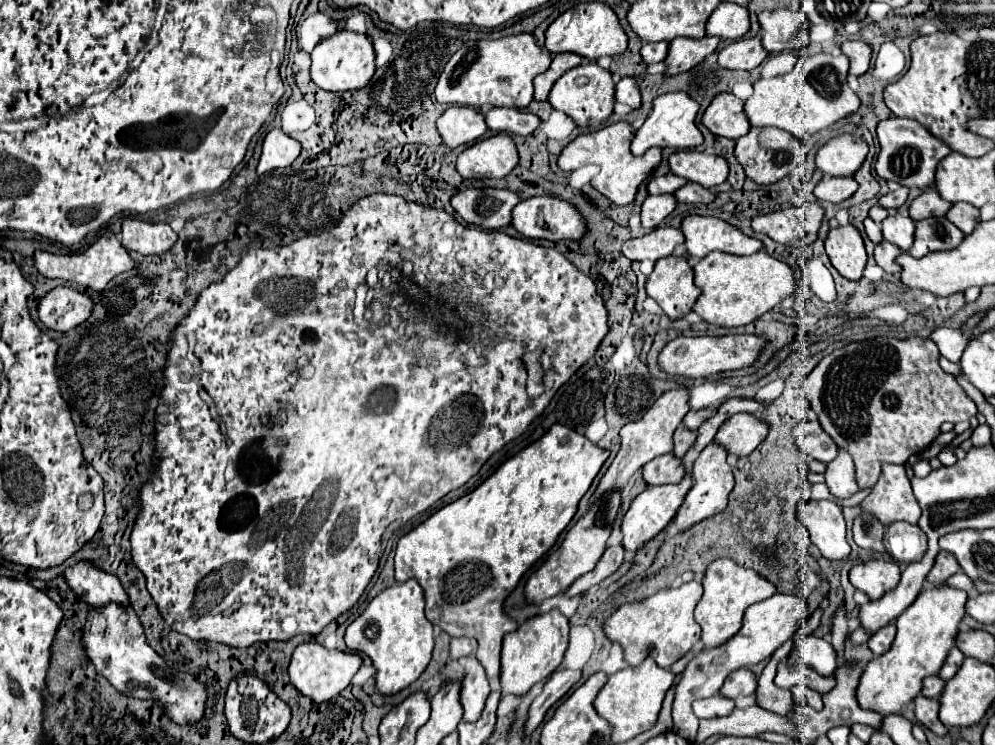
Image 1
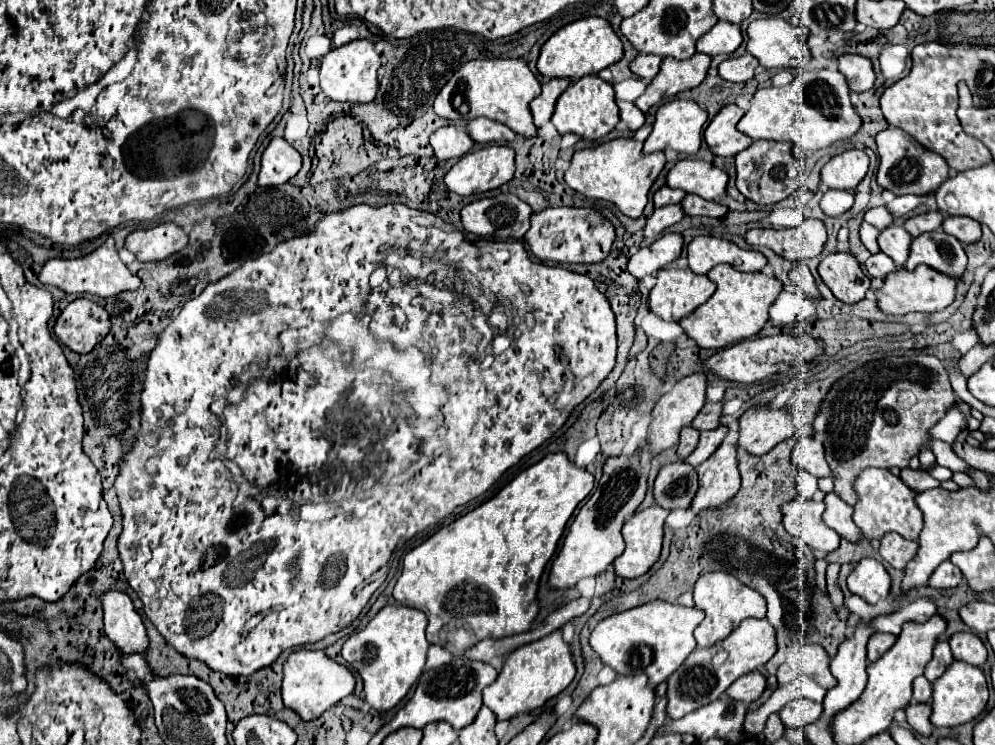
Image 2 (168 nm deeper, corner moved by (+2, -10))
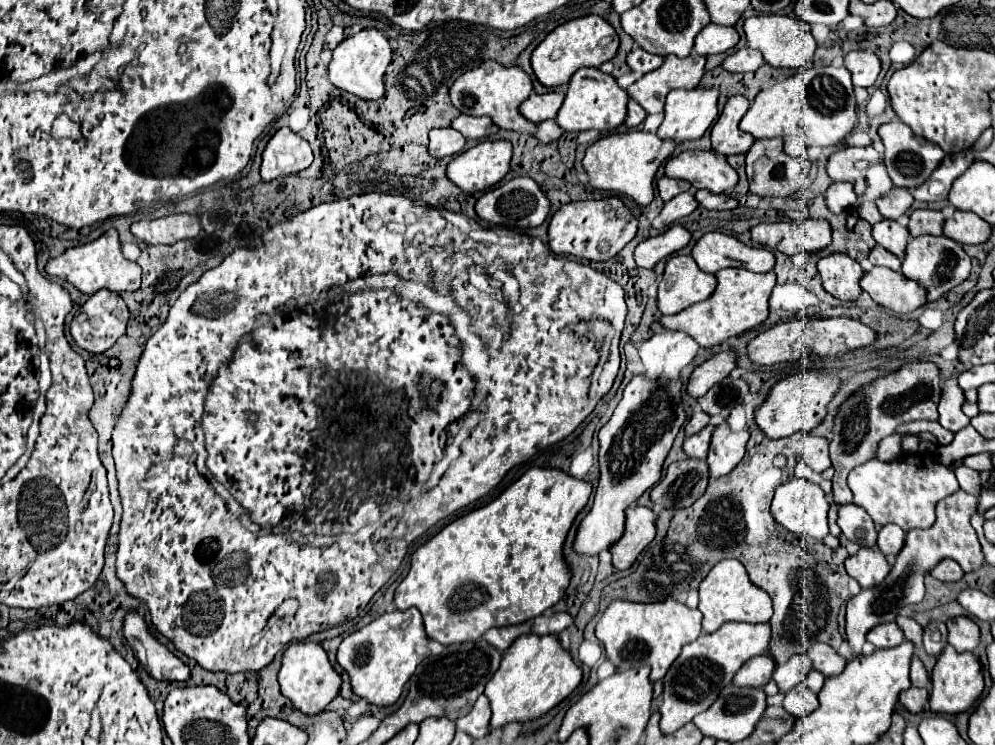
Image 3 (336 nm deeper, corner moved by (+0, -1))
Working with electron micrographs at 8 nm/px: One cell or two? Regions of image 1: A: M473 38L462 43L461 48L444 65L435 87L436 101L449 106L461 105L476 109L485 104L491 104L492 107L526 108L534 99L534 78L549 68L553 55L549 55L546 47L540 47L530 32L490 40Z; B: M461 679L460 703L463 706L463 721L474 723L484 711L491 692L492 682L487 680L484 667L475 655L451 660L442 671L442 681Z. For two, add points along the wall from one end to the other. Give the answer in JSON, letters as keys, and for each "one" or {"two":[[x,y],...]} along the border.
{"A":"one","B":"one"}

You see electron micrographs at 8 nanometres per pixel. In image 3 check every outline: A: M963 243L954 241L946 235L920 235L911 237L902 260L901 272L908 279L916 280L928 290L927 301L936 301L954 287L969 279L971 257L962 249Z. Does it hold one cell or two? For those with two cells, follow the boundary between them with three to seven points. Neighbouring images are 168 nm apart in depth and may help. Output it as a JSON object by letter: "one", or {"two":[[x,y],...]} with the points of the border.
{"A":"one"}

